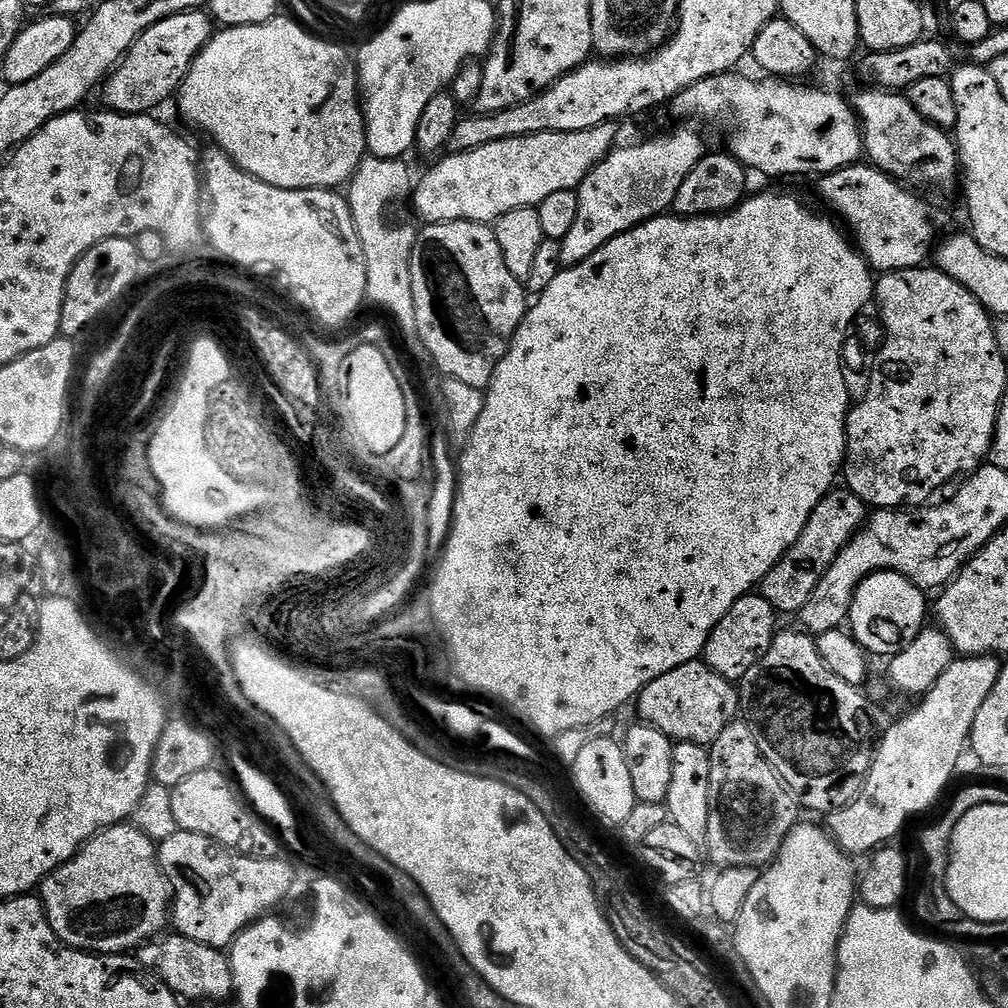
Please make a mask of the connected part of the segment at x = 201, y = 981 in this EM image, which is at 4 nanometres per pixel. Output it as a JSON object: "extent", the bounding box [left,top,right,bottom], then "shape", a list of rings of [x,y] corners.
{"extent":[135,934,234,1001],"shape":[[[161,934],[146,940],[135,949],[137,965],[185,1001],[228,999],[231,1001],[234,996],[231,959],[221,949],[211,948],[202,942],[194,942],[194,938],[186,938],[179,934],[168,935]]]}

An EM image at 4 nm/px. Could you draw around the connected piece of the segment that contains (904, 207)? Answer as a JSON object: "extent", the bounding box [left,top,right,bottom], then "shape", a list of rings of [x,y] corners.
{"extent":[818,162,944,273],"shape":[[[868,162],[846,165],[821,175],[818,182],[823,207],[833,208],[828,210],[838,217],[873,273],[901,272],[907,268],[923,268],[929,263],[942,236],[940,227],[944,224],[944,216],[932,208],[930,201],[923,200],[916,193],[919,191],[905,186]]]}

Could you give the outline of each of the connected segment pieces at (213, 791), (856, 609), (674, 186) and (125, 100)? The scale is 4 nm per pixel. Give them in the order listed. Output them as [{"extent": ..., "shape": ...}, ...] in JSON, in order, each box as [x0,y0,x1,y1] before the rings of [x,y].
[{"extent":[172,767,274,857],"shape":[[[215,767],[205,772],[195,772],[172,789],[174,822],[181,832],[206,834],[226,850],[239,852],[241,856],[263,857],[274,841],[269,825],[265,824],[246,803],[237,785],[227,775],[216,772]]]},{"extent":[847,572,930,657],"shape":[[[875,572],[873,576],[867,576],[858,586],[852,599],[852,608],[848,611],[847,623],[852,637],[873,657],[897,656],[914,642],[914,638],[918,638],[926,626],[924,615],[927,612],[929,615],[930,604],[924,601],[924,596],[921,589],[897,572]]]},{"extent":[559,128,706,268],"shape":[[[676,128],[665,136],[652,136],[637,144],[622,144],[613,147],[576,192],[578,218],[574,218],[570,231],[559,237],[560,262],[564,268],[586,262],[586,258],[602,250],[606,242],[655,216],[665,215],[672,208],[674,198],[678,198],[686,174],[690,174],[706,154],[703,138],[692,128]]]},{"extent":[102,11,214,116],"shape":[[[207,11],[183,12],[170,18],[162,18],[150,26],[134,42],[127,56],[117,64],[112,75],[104,81],[102,93],[109,109],[124,116],[152,114],[159,104],[175,97],[180,83],[186,78],[194,58],[206,47],[214,34],[214,21]]]}]

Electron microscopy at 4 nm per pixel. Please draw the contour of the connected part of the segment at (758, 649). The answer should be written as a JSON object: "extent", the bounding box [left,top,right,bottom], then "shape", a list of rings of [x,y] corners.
{"extent":[702,594,778,682],"shape":[[[749,594],[738,598],[738,602],[730,606],[726,618],[722,618],[718,626],[714,626],[702,653],[704,663],[722,678],[739,682],[746,674],[746,670],[750,670],[750,666],[757,664],[766,654],[766,650],[770,650],[772,639],[778,631],[776,619],[778,619],[776,608],[770,606],[770,602],[766,602],[764,596]]]}

